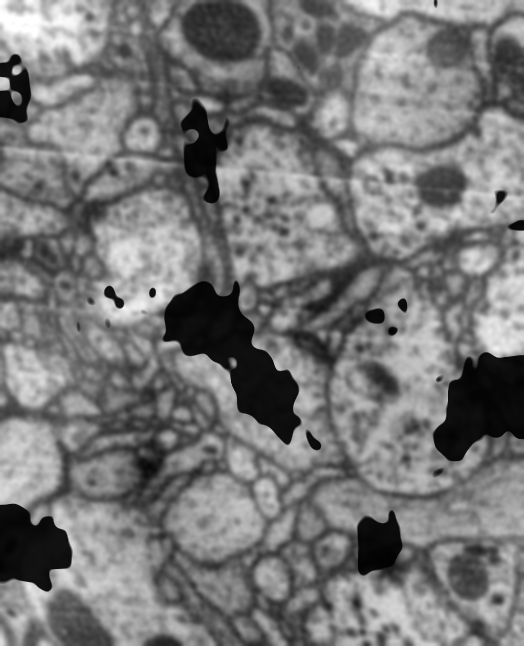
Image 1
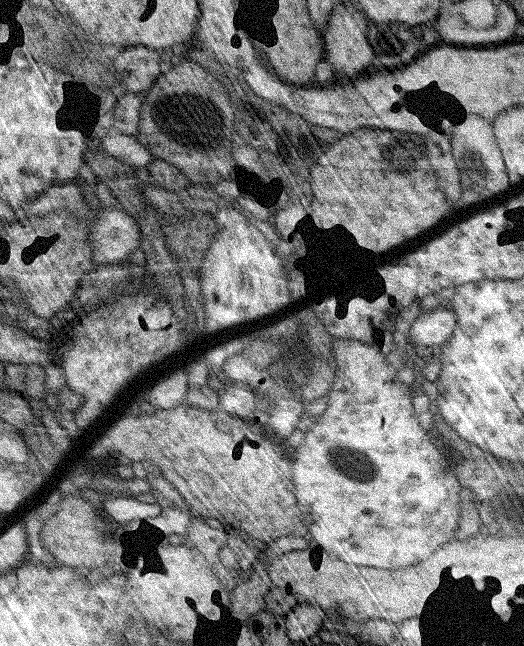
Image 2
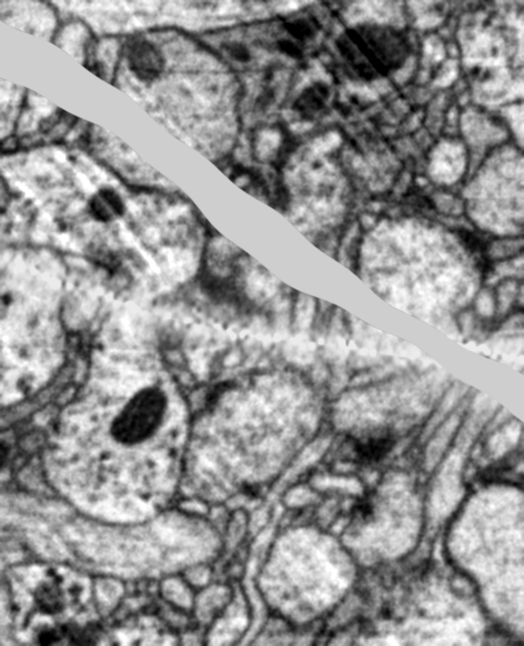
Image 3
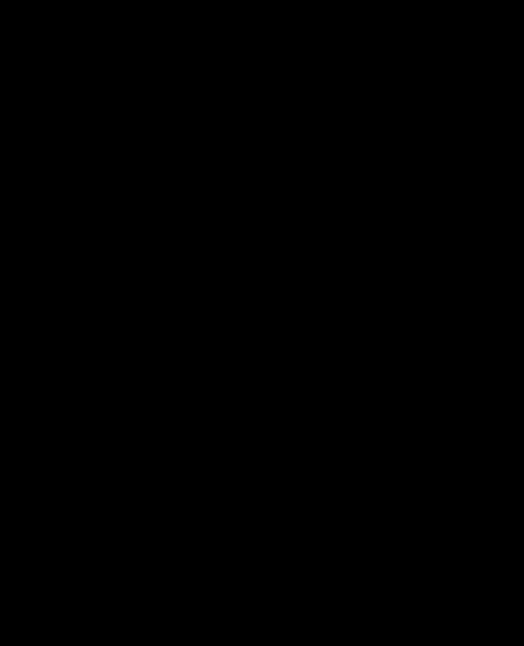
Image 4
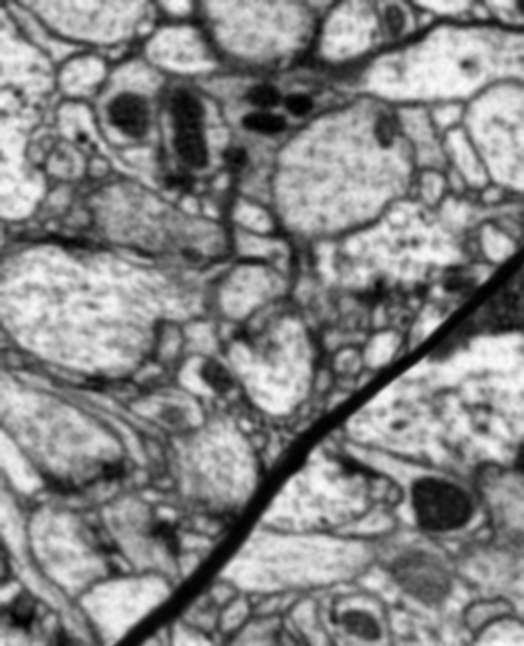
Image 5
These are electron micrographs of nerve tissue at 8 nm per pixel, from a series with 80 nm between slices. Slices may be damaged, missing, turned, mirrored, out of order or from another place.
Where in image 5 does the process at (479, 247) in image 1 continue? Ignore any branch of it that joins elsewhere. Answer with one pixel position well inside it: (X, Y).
(381, 349)

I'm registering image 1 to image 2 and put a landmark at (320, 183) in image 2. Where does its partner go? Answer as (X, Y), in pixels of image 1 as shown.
(362, 80)

